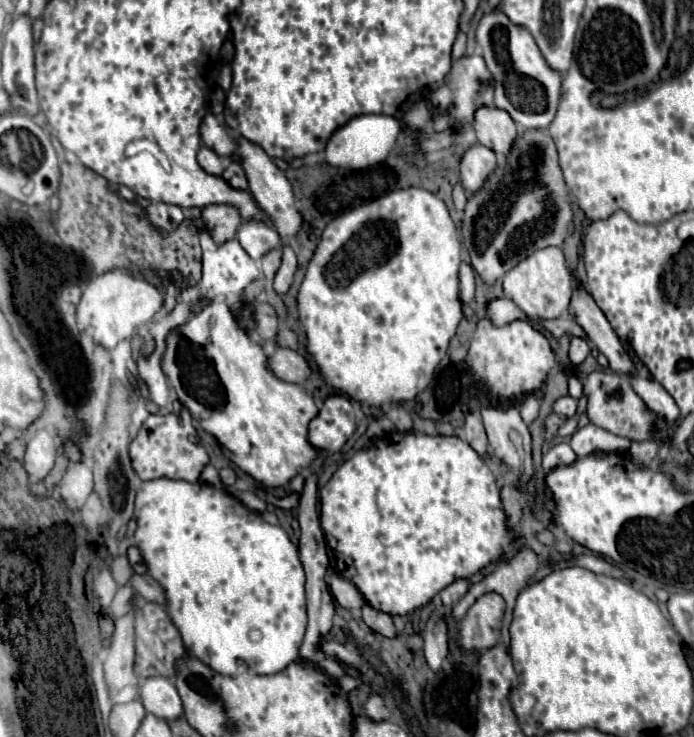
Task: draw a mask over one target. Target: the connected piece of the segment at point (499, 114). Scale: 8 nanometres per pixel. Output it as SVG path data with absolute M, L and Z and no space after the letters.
M494 105L478 107L474 111L472 127L478 135L478 141L498 153L504 153L504 149L512 145L512 137L516 137L516 125L512 117Z

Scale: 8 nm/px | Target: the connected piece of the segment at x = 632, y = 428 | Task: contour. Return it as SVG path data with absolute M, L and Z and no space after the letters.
M592 371L584 379L584 393L588 395L588 417L594 425L626 437L630 440L644 441L656 437L656 429L652 423L652 413L644 405L644 401L638 397L638 393L632 389L630 377L618 375L618 373L602 373L602 371Z

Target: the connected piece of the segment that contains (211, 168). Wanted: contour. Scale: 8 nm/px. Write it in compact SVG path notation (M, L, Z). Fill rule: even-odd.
M202 147L198 151L198 163L210 175L218 175L220 177L224 173L224 165L222 165L220 157L216 157L216 153L212 153L212 149L208 149L208 147Z

